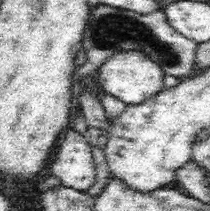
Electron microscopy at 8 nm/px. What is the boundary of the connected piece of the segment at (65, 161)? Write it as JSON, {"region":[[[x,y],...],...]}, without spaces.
{"region":[[[68,127],[64,130],[64,139],[60,141],[60,147],[56,151],[51,168],[52,175],[58,177],[64,187],[87,192],[96,183],[97,171],[93,160],[93,148],[85,135],[75,129]]]}

